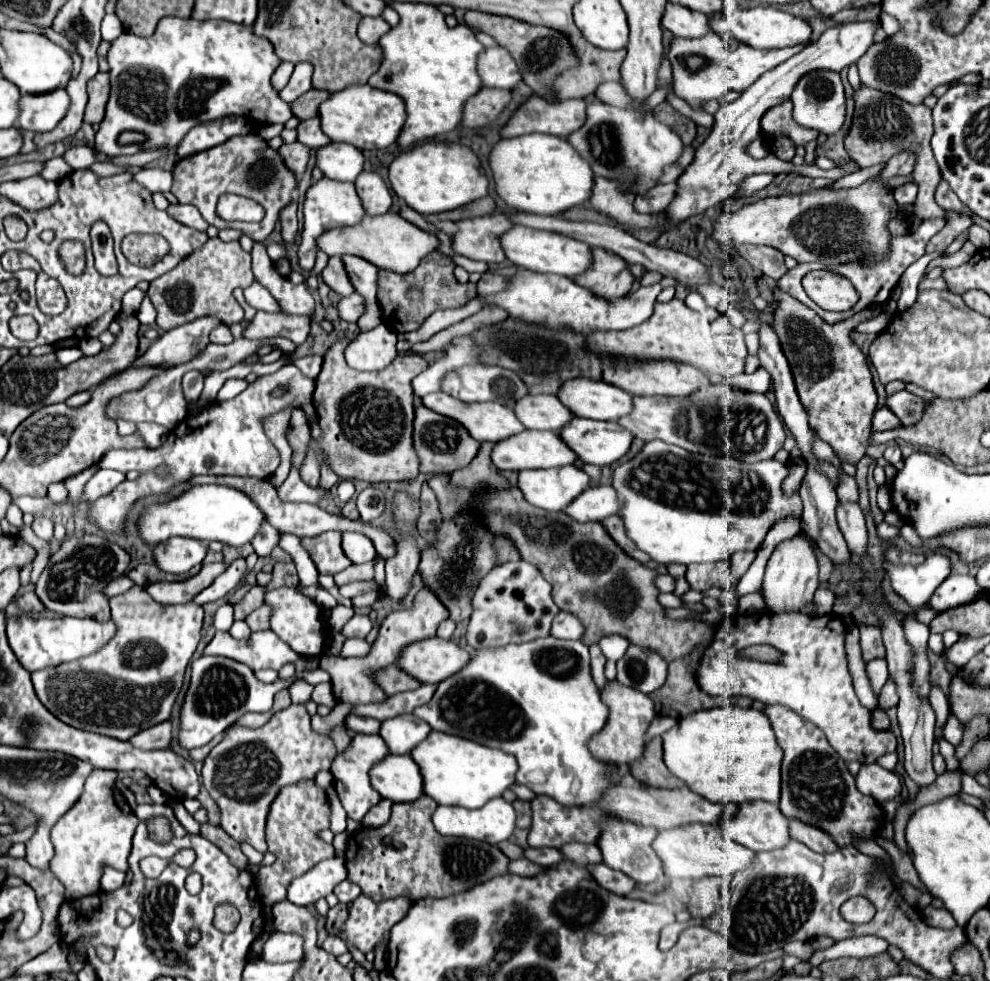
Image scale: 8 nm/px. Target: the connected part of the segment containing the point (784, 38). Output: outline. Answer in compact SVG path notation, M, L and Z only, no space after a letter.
M773 7L743 9L743 11L737 11L735 15L725 15L725 17L721 17L717 13L711 19L711 27L713 27L713 31L717 31L723 37L731 37L741 43L749 43L751 47L757 47L757 49L781 49L781 47L803 45L803 43L811 41L811 33L813 33L811 25L805 19L785 13L785 11L777 11Z

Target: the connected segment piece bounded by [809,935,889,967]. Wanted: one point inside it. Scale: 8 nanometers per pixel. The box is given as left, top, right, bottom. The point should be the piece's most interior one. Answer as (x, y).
(860, 947)

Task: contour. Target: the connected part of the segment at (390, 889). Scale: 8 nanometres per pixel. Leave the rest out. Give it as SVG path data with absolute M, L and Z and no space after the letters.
M423 795L413 803L393 805L391 819L385 825L377 829L363 827L349 835L345 851L347 879L357 883L363 895L377 903L395 897L409 897L409 901L419 901L425 897L441 899L463 893L497 875L509 873L509 857L499 847L439 835L431 821L435 809L435 799Z

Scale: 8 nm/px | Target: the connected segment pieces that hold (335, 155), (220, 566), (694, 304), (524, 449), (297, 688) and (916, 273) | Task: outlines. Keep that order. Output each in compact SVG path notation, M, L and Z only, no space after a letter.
M329 143L317 149L317 167L333 181L353 183L363 171L363 153L347 143Z
M223 561L219 563L209 563L203 565L201 571L185 581L175 581L175 583L153 583L147 587L147 593L157 601L157 603L165 603L165 605L181 605L181 603L189 603L197 593L201 593L205 587L209 587L215 577L219 577L229 565L225 565Z
M691 291L689 295L687 295L687 299L685 299L685 303L693 309L693 311L705 311L707 309L707 305L705 305L705 299L697 293L697 291Z
M523 431L509 439L503 439L493 449L493 465L505 469L547 469L575 465L579 459L573 449L553 431Z
M296 680L289 687L289 695L291 695L291 703L307 703L311 699L314 686L303 680Z
M925 253L921 259L917 259L913 265L909 265L907 271L901 275L899 287L903 289L903 293L901 293L899 301L897 301L897 309L899 309L899 311L903 311L903 309L907 309L909 305L913 305L913 301L915 301L915 297L917 297L917 285L919 285L919 281L923 279L921 275L925 273L925 267L929 265L931 259L935 259L935 257L939 257L939 255L941 255L941 253Z

